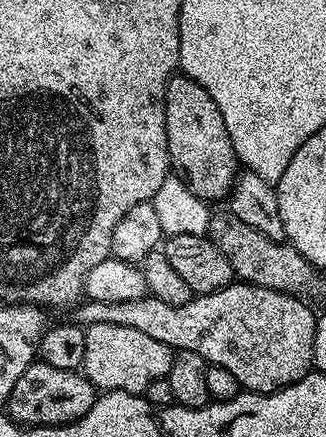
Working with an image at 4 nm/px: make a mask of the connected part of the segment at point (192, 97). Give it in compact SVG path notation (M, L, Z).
M176 75L167 84L165 107L171 173L178 176L197 199L206 203L219 201L222 197L224 200L230 194L240 168L229 131L225 131L225 119L221 119L221 110L217 108L217 103L213 103L211 94L192 77Z

